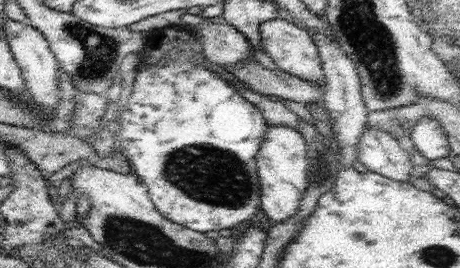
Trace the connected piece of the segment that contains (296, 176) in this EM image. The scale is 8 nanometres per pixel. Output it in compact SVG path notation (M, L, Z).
M270 125L257 152L257 176L259 176L261 208L273 222L290 218L300 206L307 189L307 143L301 133L286 125Z

